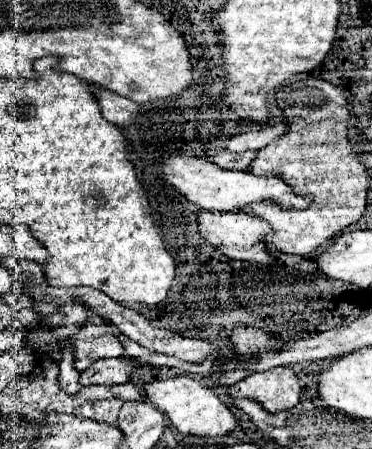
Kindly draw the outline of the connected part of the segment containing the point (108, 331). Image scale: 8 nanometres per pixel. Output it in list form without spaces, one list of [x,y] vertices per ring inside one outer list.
[[[102,317],[90,319],[86,329],[70,337],[76,351],[76,369],[88,369],[98,359],[126,355],[122,339],[124,335],[116,333],[116,327],[110,321],[104,321]]]

